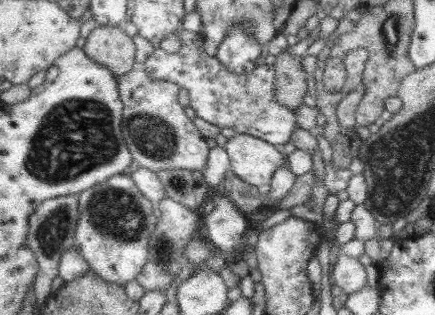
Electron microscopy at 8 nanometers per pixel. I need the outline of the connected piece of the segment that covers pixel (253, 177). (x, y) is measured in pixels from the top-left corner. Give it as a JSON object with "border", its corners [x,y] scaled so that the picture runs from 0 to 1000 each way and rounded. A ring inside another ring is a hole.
{"border":[[[540,422],[515,473],[529,495],[533,543],[577,590],[621,584],[628,549],[648,521],[660,521],[655,486],[611,444],[568,422]]]}

